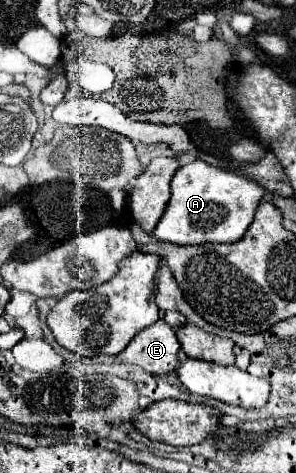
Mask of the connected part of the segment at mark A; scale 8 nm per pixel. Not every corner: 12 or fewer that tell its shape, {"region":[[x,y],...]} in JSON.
{"region":[[204,161],[180,167],[154,237],[234,243],[264,195]]}

